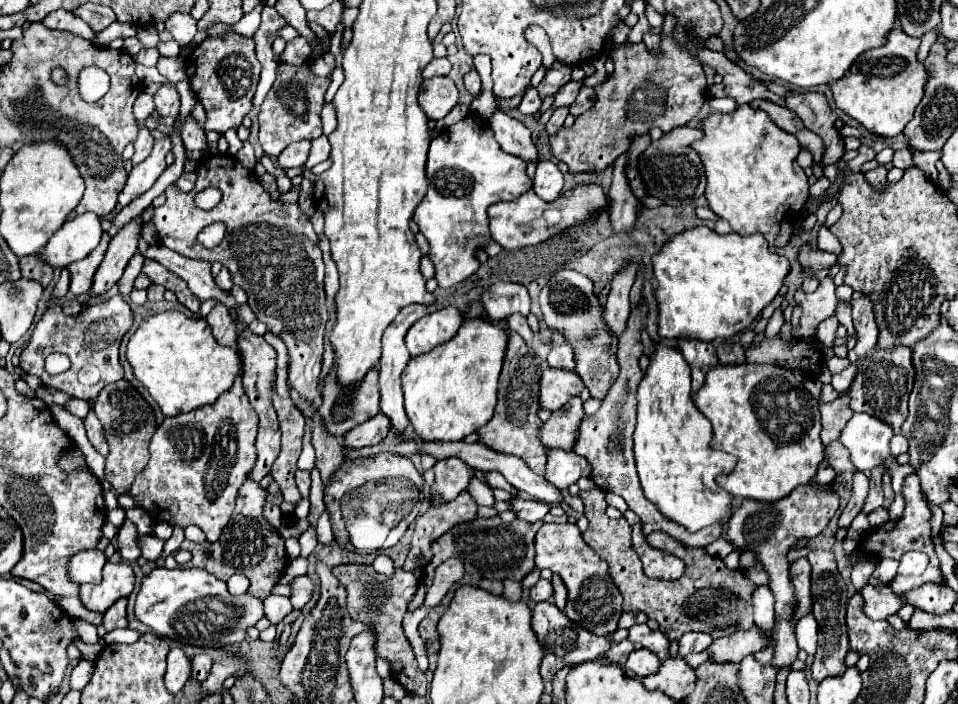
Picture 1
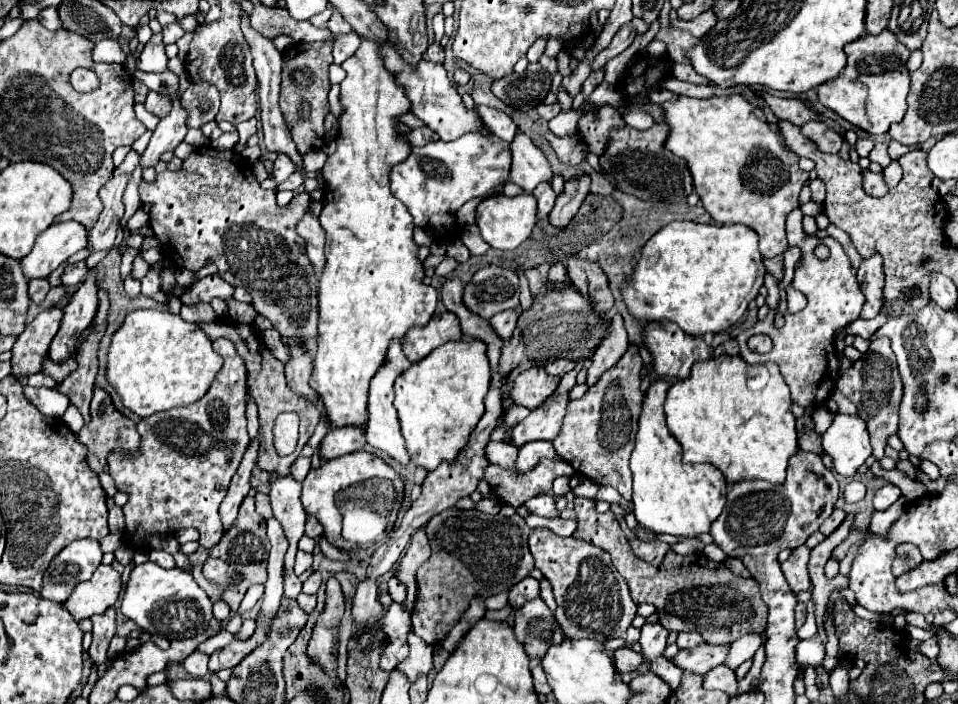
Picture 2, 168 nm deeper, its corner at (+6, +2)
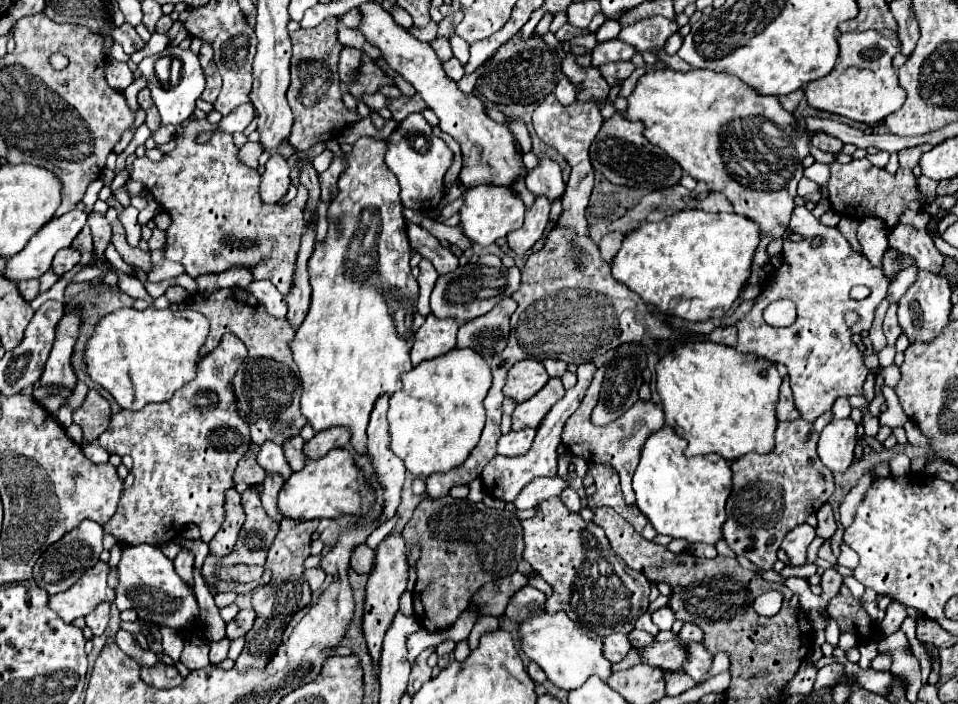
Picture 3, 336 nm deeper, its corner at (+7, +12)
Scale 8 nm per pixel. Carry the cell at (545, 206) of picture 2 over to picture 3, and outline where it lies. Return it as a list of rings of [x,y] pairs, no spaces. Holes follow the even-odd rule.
[[[537,195],[533,207],[527,209],[525,213],[523,227],[507,235],[509,249],[513,249],[517,255],[523,255],[527,249],[531,249],[543,237],[543,231],[549,221],[549,211],[551,211],[549,199],[545,195]]]

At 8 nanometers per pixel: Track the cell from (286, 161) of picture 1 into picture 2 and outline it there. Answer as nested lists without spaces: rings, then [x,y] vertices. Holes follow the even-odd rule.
[[[280,153],[278,159],[274,161],[274,171],[272,171],[276,185],[280,185],[282,181],[286,181],[294,171],[296,171],[296,165],[292,163],[292,159],[286,157],[284,153]]]

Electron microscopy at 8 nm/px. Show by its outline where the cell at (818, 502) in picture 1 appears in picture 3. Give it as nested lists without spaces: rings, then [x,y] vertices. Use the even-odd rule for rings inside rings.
[[[807,421],[797,423],[779,423],[775,433],[775,449],[773,455],[745,455],[745,459],[737,459],[731,463],[733,471],[733,489],[727,499],[727,521],[723,525],[723,539],[735,551],[735,555],[743,555],[755,563],[757,569],[769,571],[777,561],[777,549],[781,547],[785,535],[805,523],[811,513],[817,513],[819,507],[833,495],[835,481],[833,473],[819,461],[817,455],[819,433],[815,433],[813,425]]]

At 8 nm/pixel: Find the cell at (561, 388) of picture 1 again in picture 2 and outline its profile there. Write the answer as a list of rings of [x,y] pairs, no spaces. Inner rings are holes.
[[[532,367],[514,377],[512,389],[510,389],[510,399],[516,405],[536,409],[554,393],[558,383],[560,383],[560,377],[548,375],[544,371],[544,367]]]

